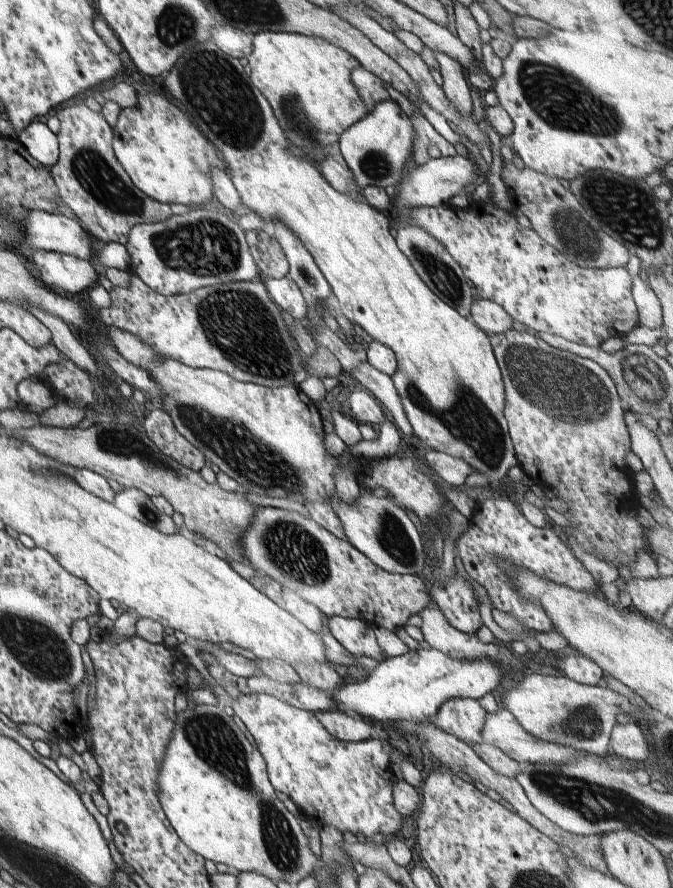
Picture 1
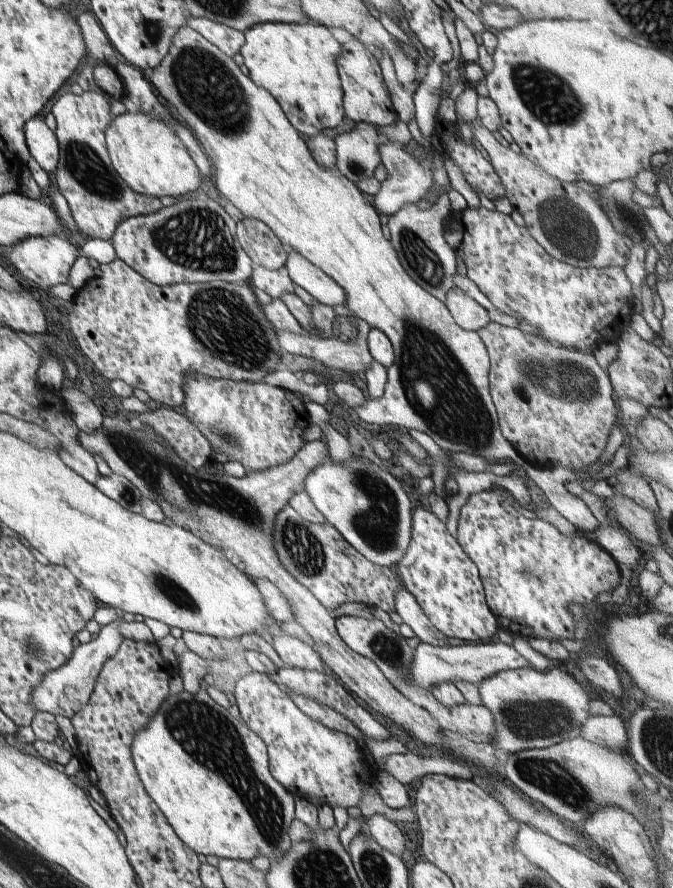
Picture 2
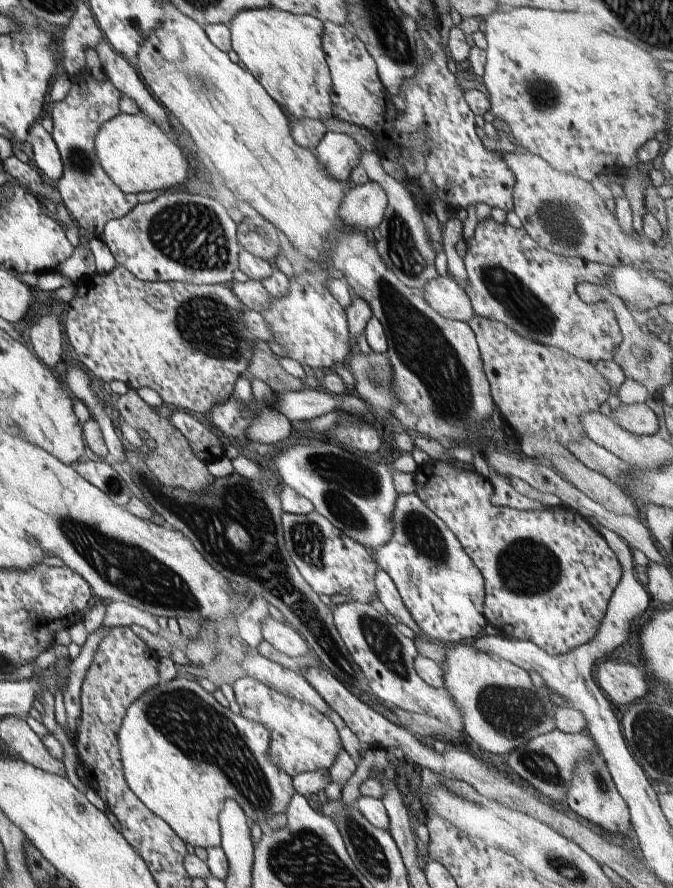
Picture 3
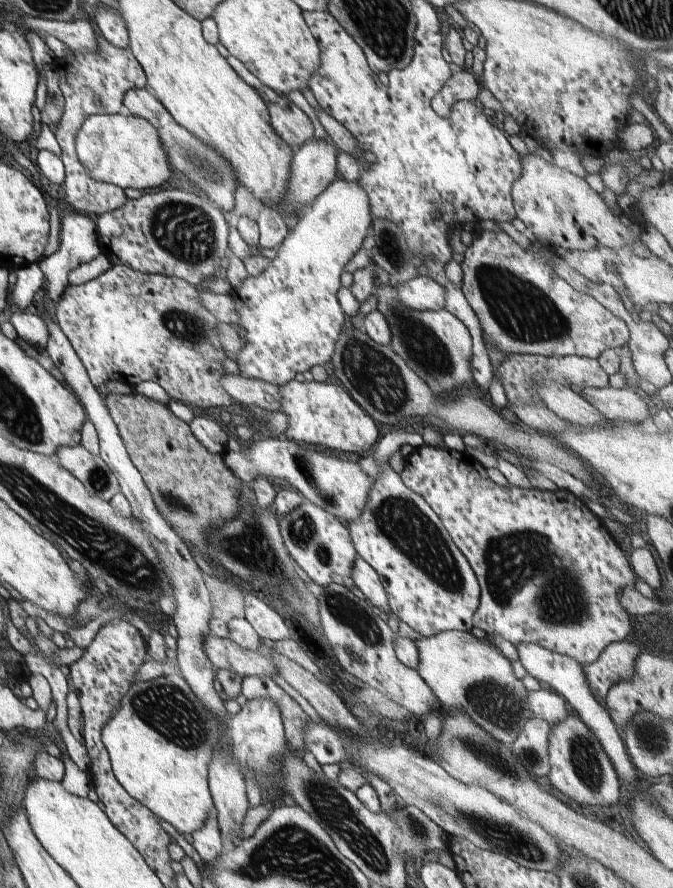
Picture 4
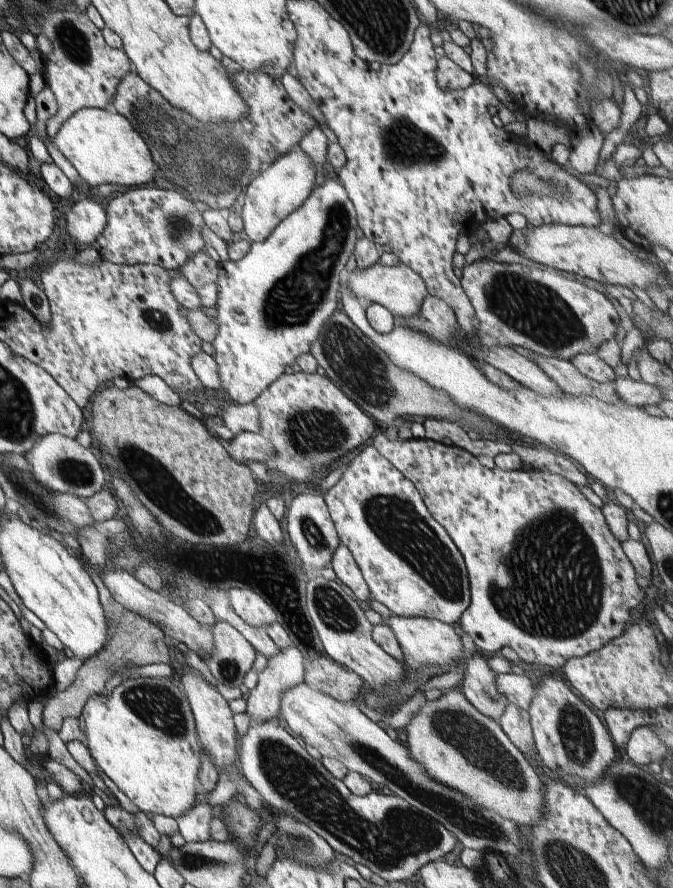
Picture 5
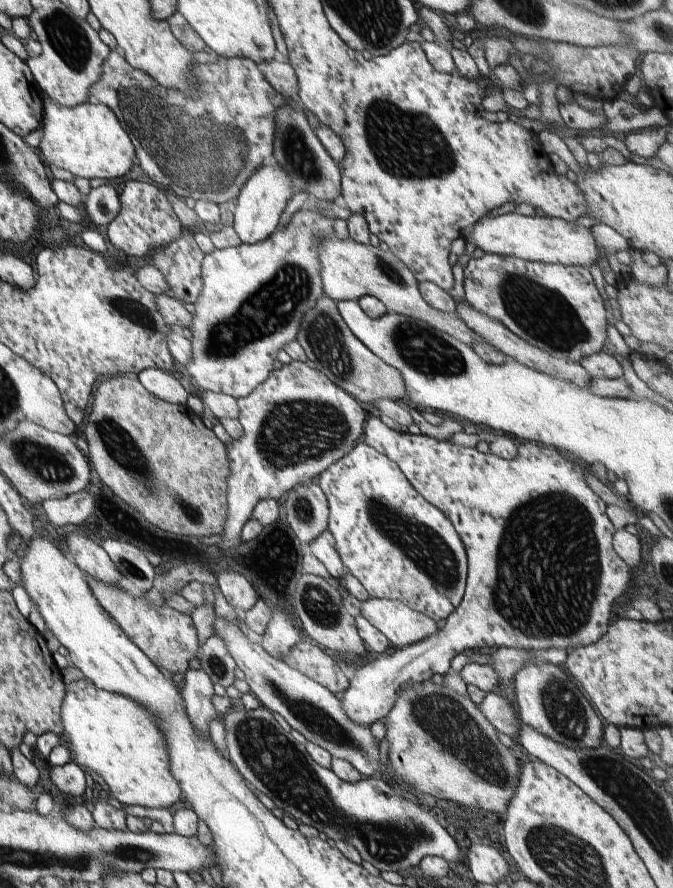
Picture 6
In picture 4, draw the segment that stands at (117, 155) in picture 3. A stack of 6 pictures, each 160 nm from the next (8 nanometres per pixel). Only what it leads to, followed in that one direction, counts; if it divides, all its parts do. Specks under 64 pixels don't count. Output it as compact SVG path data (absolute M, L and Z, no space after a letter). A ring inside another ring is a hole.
M127 113L92 115L77 134L79 159L97 181L119 186L121 189L142 188L154 190L166 187L171 164L158 131L145 118Z

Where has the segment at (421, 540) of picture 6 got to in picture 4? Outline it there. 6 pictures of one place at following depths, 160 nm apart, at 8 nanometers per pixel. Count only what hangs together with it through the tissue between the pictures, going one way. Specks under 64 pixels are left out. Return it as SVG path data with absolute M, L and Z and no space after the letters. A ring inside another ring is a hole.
M398 429L388 432L378 440L373 458L377 458L382 466L380 478L373 480L369 499L363 508L360 518L346 523L356 553L359 554L380 575L386 589L391 612L420 632L423 637L433 637L444 631L471 632L473 616L480 602L481 588L474 569L462 551L454 544L450 533L430 508L430 505L403 482L399 472L389 464L389 458L400 451L402 443L422 444L420 433Z

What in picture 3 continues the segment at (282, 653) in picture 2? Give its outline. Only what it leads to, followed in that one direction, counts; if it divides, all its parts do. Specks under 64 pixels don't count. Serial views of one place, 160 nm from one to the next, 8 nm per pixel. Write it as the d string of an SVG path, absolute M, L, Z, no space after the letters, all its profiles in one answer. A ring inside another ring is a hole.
M269 616L263 621L262 634L263 640L272 644L278 652L284 652L290 658L312 656L309 644L290 624L283 624Z

